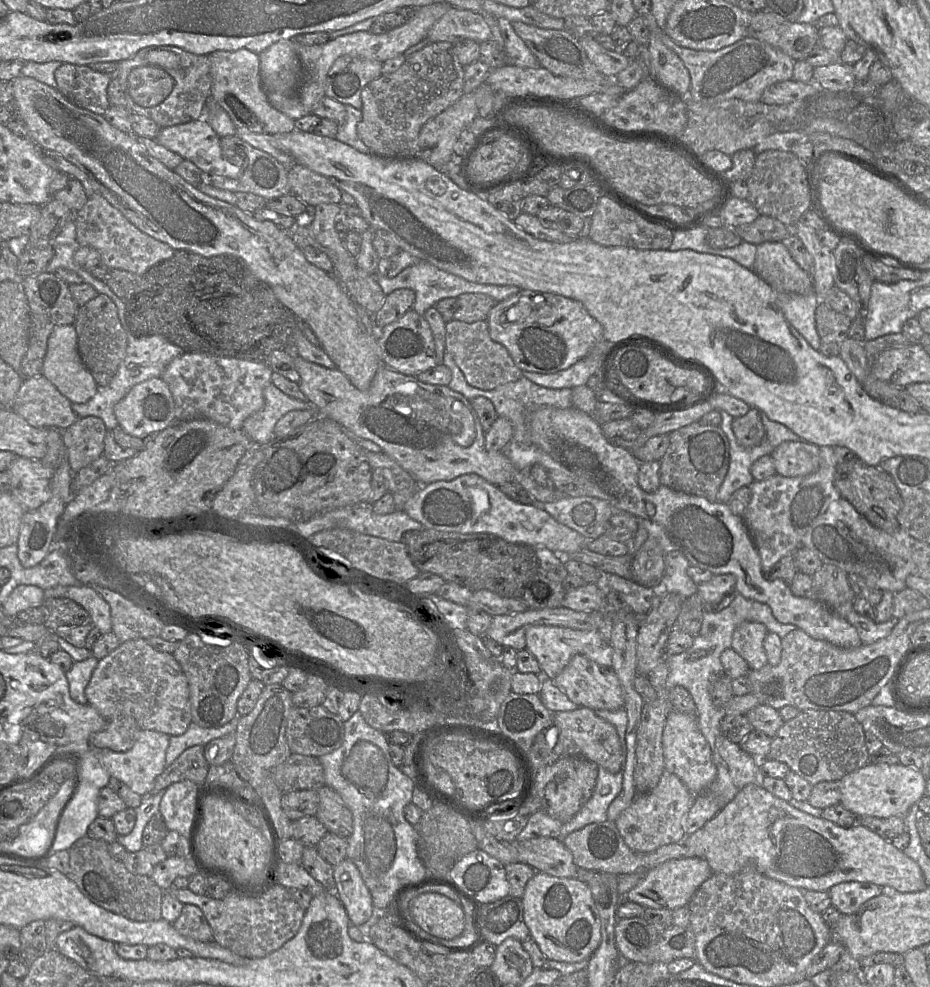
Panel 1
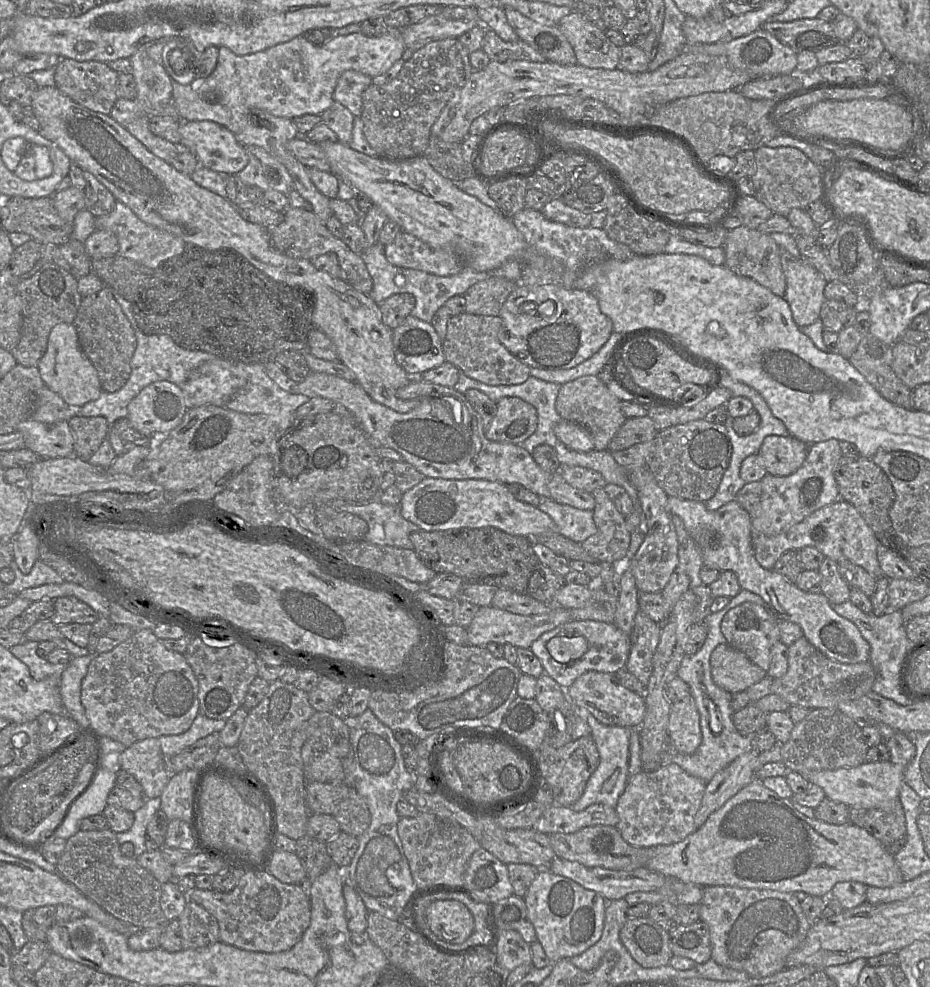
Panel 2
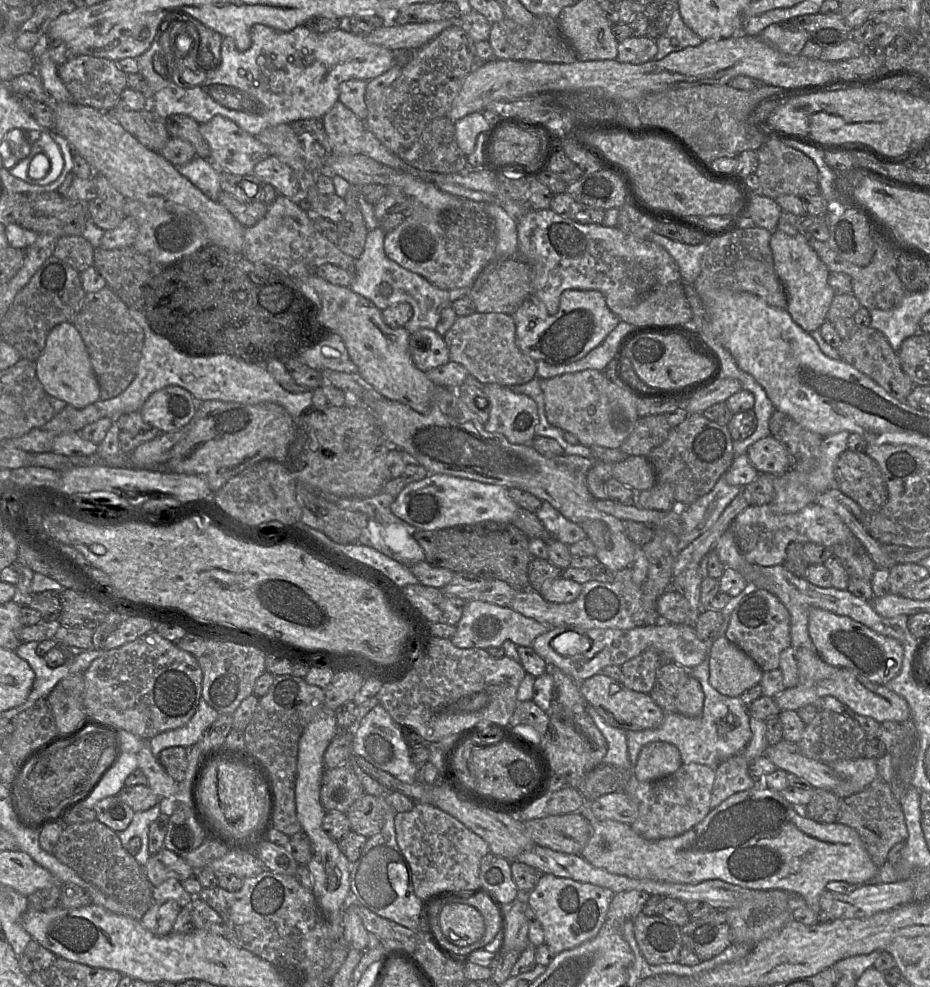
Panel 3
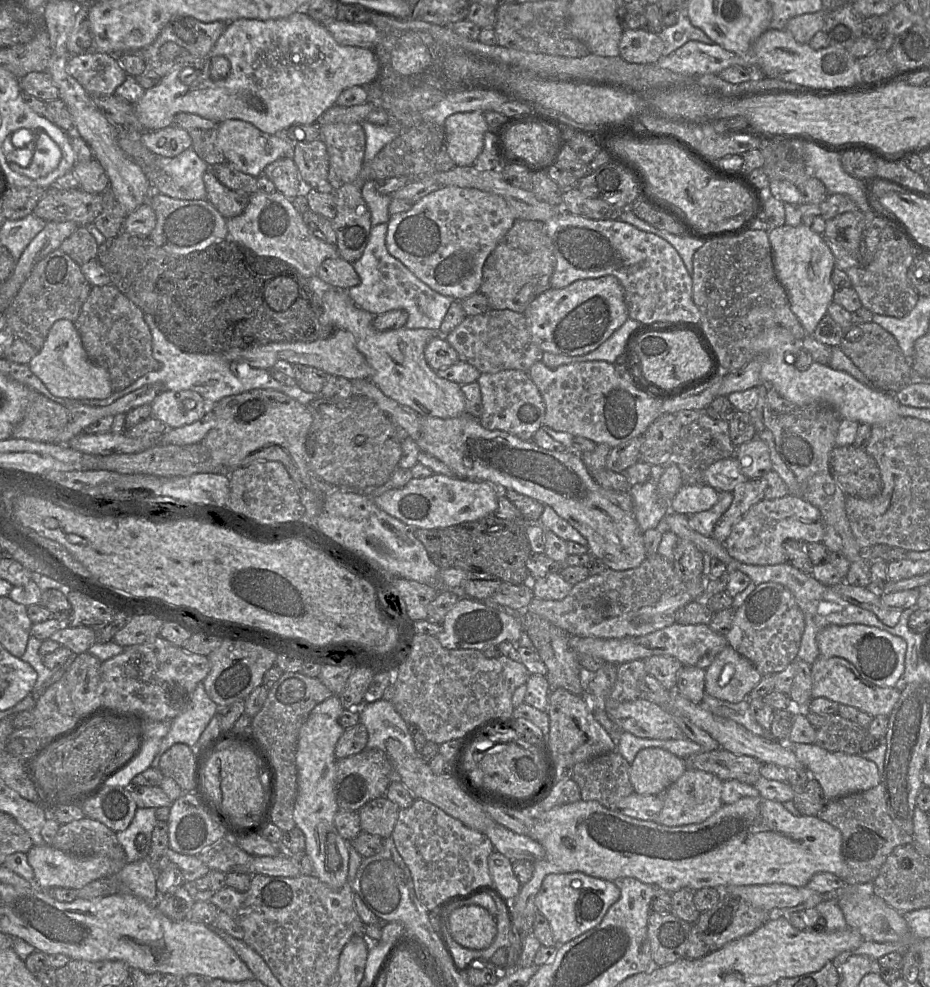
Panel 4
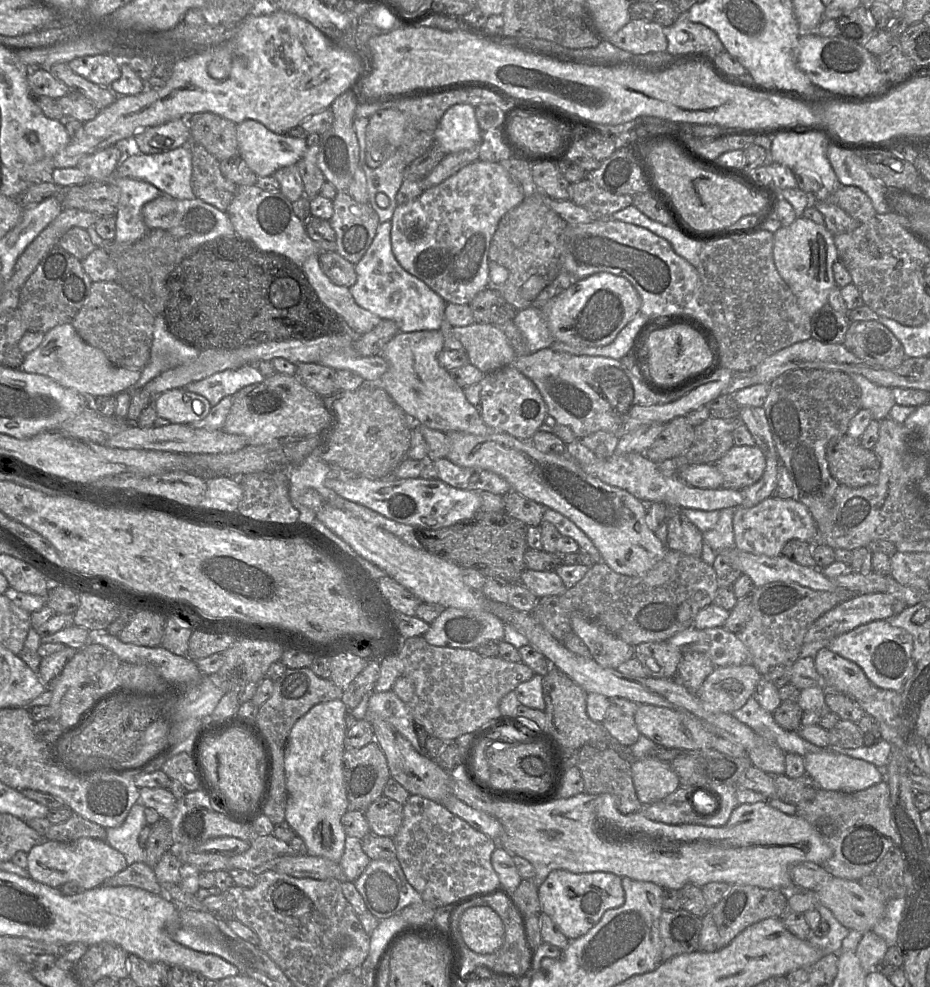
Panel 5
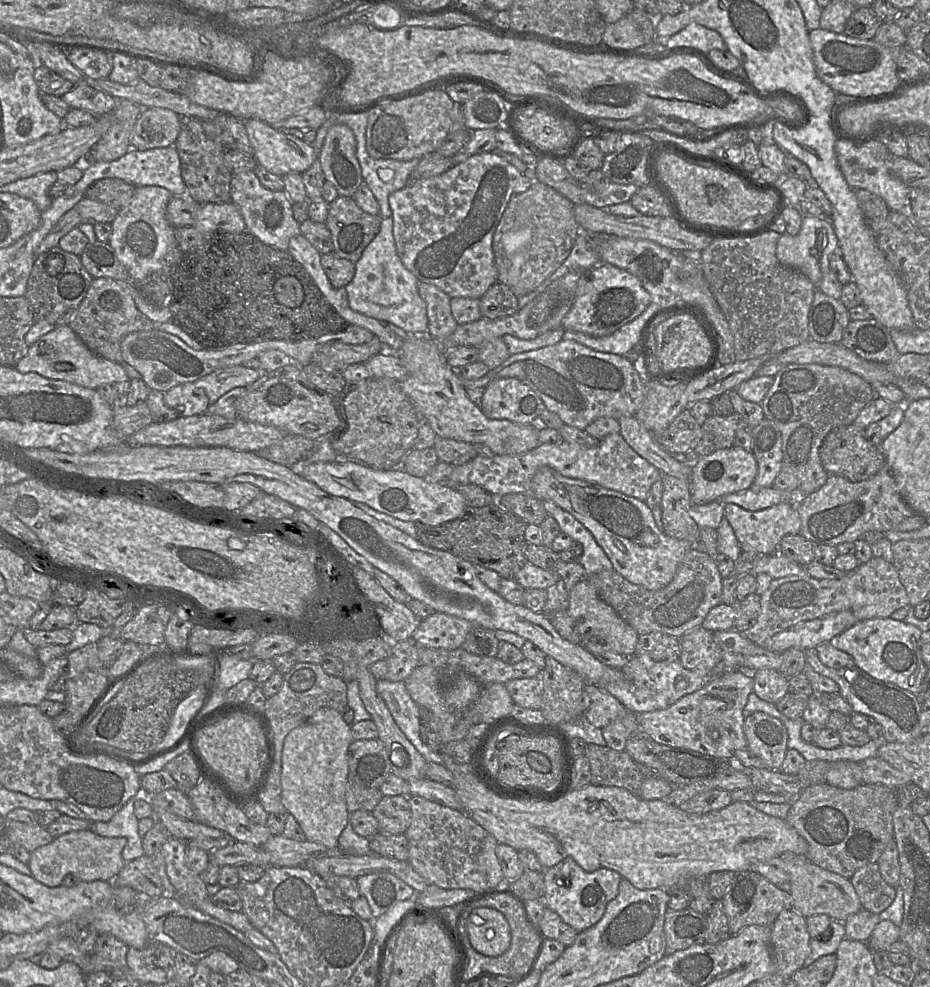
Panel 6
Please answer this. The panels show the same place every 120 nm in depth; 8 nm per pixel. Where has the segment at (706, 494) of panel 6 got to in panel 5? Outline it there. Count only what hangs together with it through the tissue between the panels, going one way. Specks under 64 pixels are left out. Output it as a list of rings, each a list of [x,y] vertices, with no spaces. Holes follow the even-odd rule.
[[[734,445],[715,465],[724,479],[722,488],[742,490],[762,477],[766,456],[757,445]]]

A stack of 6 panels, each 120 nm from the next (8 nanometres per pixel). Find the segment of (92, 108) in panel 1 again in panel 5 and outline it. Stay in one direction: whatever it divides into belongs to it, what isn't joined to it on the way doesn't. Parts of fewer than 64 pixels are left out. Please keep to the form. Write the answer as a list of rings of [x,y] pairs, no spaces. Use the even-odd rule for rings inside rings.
[[[92,55],[78,57],[68,66],[88,81],[103,87],[109,87],[121,76],[120,61],[111,55]]]

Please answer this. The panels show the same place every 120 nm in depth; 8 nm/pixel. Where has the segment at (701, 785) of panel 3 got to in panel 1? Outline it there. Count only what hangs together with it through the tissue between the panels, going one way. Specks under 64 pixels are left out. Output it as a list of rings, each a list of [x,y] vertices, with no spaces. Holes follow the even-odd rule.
[[[664,771],[657,786],[645,794],[637,794],[633,802],[615,820],[624,842],[635,852],[652,852],[661,846],[681,843],[686,837],[683,820],[695,803],[692,794],[674,774]]]

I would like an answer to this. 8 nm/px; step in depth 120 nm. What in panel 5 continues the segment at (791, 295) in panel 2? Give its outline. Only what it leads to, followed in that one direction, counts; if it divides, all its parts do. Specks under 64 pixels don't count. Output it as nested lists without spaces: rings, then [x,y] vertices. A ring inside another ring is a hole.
[[[802,216],[789,226],[781,226],[773,234],[773,258],[779,275],[810,317],[828,303],[829,294],[836,286],[832,266],[838,260],[838,252],[834,235],[825,225],[816,224]]]

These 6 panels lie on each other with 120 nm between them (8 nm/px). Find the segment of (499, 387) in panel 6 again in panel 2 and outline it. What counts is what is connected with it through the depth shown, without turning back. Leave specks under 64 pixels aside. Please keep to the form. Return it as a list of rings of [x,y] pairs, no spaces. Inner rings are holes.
[[[503,397],[496,406],[496,414],[485,431],[487,439],[519,445],[536,430],[538,416],[531,404],[518,397]]]

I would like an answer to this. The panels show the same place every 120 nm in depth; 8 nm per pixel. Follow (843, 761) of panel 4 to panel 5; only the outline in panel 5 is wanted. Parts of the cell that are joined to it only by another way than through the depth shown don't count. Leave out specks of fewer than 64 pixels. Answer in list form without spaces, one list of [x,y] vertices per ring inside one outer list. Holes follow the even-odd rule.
[[[832,751],[809,753],[803,758],[806,774],[824,790],[857,792],[883,781],[883,770],[862,759]]]

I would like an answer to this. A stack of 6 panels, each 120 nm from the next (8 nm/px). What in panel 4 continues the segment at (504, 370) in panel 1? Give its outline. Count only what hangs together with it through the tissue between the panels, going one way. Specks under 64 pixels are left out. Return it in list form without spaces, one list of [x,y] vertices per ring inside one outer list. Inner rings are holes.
[[[488,310],[466,318],[447,336],[447,343],[457,352],[459,360],[483,373],[503,370],[528,372],[536,362],[542,361],[543,351],[533,342],[523,313],[511,310]]]

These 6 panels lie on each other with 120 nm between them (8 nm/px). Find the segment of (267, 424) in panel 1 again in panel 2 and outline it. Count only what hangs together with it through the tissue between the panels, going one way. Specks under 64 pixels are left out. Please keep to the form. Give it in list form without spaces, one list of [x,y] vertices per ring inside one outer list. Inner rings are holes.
[[[246,365],[244,371],[247,373],[247,384],[240,389],[224,406],[233,411],[247,414],[264,414],[272,418],[278,434],[285,433],[296,422],[296,409],[305,404],[310,398],[301,394],[290,394],[281,389],[266,374],[265,365]]]

